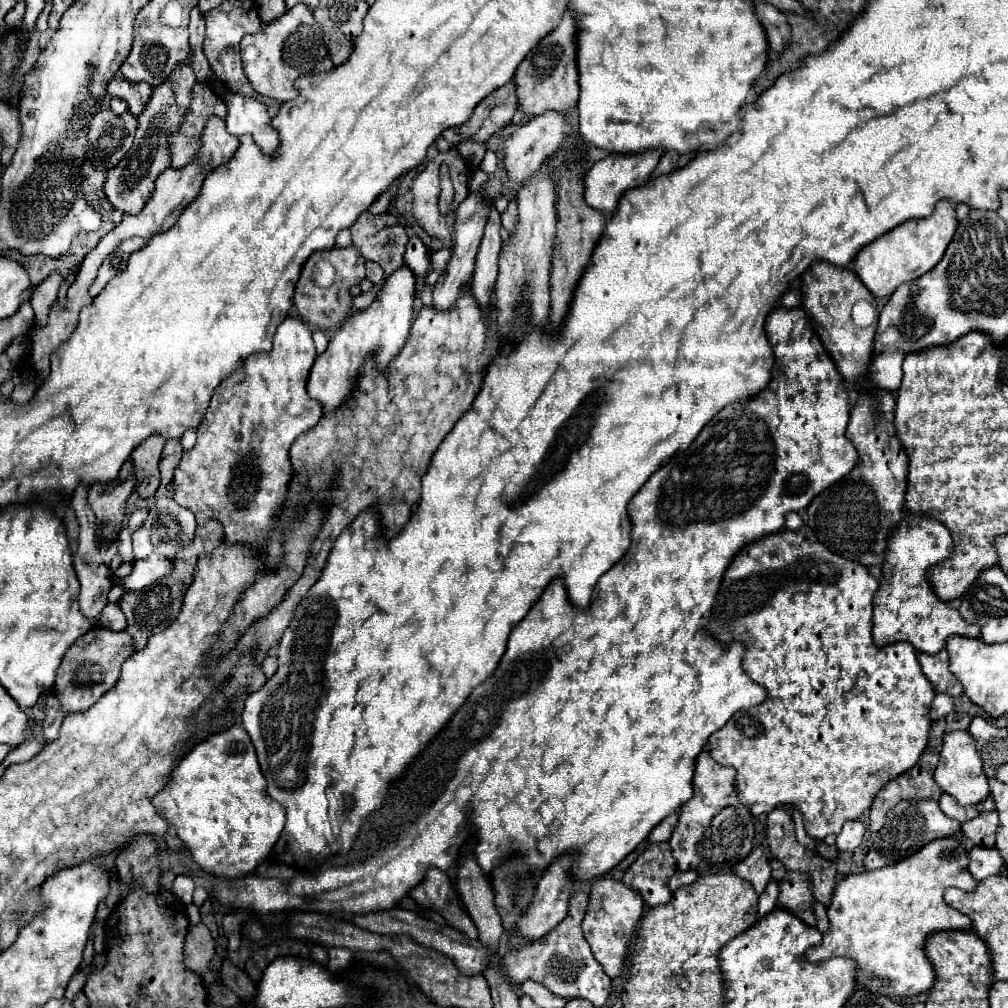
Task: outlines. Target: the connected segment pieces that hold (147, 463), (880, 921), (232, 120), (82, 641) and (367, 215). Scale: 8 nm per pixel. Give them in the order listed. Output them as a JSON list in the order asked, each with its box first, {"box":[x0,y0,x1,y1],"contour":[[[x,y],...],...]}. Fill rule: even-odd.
[{"box":[131,436,165,500],"contour":[[[149,436],[133,454],[131,454],[131,462],[133,462],[133,472],[137,478],[137,494],[141,500],[153,498],[161,480],[159,480],[159,458],[161,458],[161,450],[163,450],[165,438],[159,436]]]},{"box":[805,836,977,1000],"contour":[[[953,836],[953,838],[933,840],[927,846],[923,846],[917,854],[893,866],[849,874],[837,884],[831,904],[827,906],[829,930],[823,934],[823,942],[819,946],[809,948],[805,952],[805,958],[809,962],[819,962],[833,956],[851,958],[857,964],[855,970],[857,988],[869,990],[877,996],[887,996],[891,1000],[901,1000],[927,992],[935,982],[935,974],[933,974],[933,966],[925,956],[925,938],[935,930],[967,930],[971,926],[969,918],[955,918],[953,908],[947,906],[943,900],[943,892],[949,886],[961,890],[973,890],[977,886],[977,882],[967,870],[967,862],[969,862],[967,848],[961,844],[961,836],[957,838]]]},{"box":[225,90,277,154],"contour":[[[229,90],[225,94],[225,104],[227,104],[225,122],[229,134],[233,136],[251,134],[267,154],[271,154],[277,148],[277,132],[269,126],[271,118],[263,102]]]},{"box":[53,626,135,714],"contour":[[[97,626],[97,628],[89,630],[87,634],[83,634],[67,650],[61,666],[57,668],[57,678],[55,678],[55,686],[53,686],[53,692],[59,698],[65,714],[83,712],[83,710],[91,708],[107,690],[111,690],[115,686],[115,682],[119,680],[119,674],[121,674],[121,664],[115,664],[119,660],[117,652],[121,652],[119,644],[131,644],[131,654],[135,652],[133,636],[129,636],[125,630],[113,632],[103,626]]]},{"box":[349,212,409,272],"contour":[[[363,212],[349,230],[353,236],[353,246],[361,252],[363,258],[377,262],[385,272],[393,272],[403,266],[401,254],[405,252],[409,238],[399,216],[389,212],[381,216],[385,216],[385,220],[373,216],[371,212]],[[387,244],[393,244],[393,250],[385,250]]]}]

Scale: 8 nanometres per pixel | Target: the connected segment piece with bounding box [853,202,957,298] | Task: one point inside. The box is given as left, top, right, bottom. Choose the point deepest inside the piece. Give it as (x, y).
(913, 248)

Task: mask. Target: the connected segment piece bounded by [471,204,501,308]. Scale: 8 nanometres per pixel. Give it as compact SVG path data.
M489 206L489 216L485 224L485 234L477 252L477 264L473 272L473 282L471 282L471 292L479 300L479 304L485 308L491 302L491 292L497 280L497 258L501 250L501 236L499 236L501 220L499 212L495 206Z

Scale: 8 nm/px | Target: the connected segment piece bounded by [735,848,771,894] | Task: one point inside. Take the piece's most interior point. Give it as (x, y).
(755, 869)

